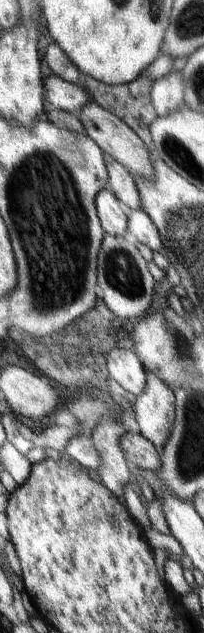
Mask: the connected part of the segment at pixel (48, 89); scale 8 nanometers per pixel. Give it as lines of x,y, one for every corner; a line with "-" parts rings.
54,74
43,79
45,97
51,105
58,109
76,114
82,105
91,101
88,91
84,91
78,83
73,84

